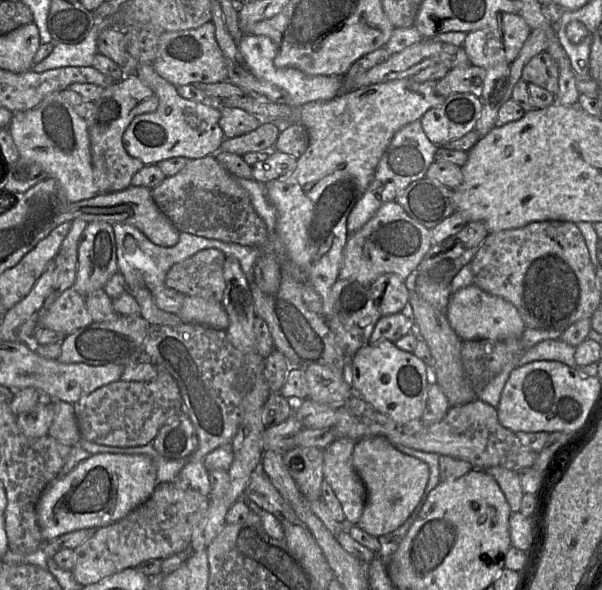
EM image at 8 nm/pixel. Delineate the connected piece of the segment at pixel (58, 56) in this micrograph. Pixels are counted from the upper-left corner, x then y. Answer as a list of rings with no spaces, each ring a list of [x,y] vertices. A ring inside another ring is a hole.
[[[113,18],[97,19],[88,35],[79,43],[57,43],[49,56],[31,68],[36,73],[69,66],[92,66],[97,50],[97,38],[101,30],[114,26]]]

